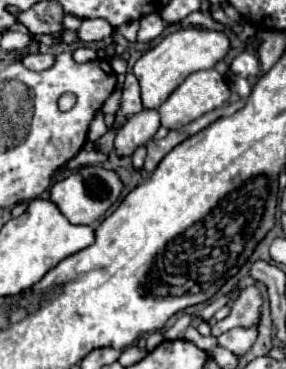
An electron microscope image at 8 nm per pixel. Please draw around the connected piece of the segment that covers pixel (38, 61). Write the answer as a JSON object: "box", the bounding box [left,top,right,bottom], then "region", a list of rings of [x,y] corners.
{"box":[20,54,54,72],"region":[[[26,54],[26,56],[22,56],[20,60],[22,60],[22,64],[24,64],[26,68],[40,72],[40,70],[46,70],[46,68],[52,66],[54,56],[52,56],[52,54]]]}

